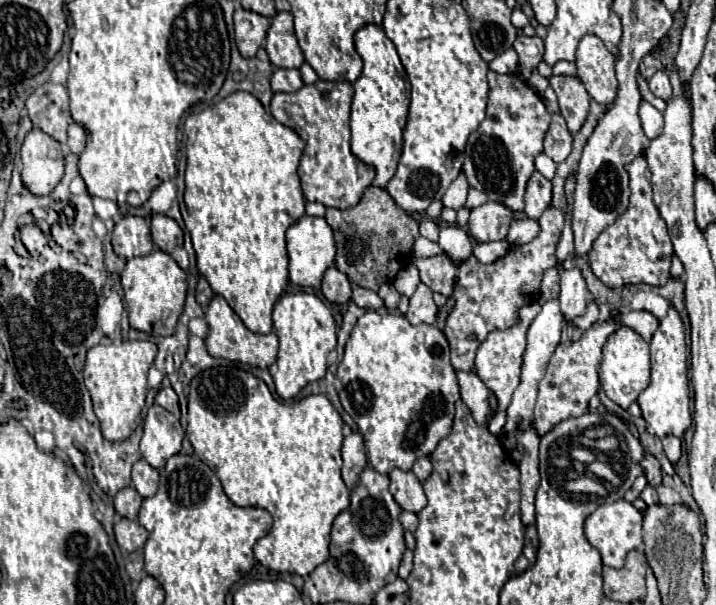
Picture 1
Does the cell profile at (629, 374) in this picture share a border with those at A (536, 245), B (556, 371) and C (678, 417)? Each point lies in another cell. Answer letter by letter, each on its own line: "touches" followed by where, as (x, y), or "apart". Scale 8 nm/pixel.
A: apart
B: touches (605, 342)
C: touches (650, 372)

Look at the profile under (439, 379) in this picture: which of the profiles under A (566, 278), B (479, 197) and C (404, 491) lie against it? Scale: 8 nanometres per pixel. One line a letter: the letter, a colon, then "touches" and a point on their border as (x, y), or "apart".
A: apart
B: apart
C: touches (399, 469)

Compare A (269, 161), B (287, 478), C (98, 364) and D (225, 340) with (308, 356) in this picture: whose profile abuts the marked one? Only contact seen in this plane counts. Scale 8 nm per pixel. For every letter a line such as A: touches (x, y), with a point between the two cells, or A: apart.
A: touches (272, 311)
B: touches (289, 400)
C: apart
D: touches (278, 347)

